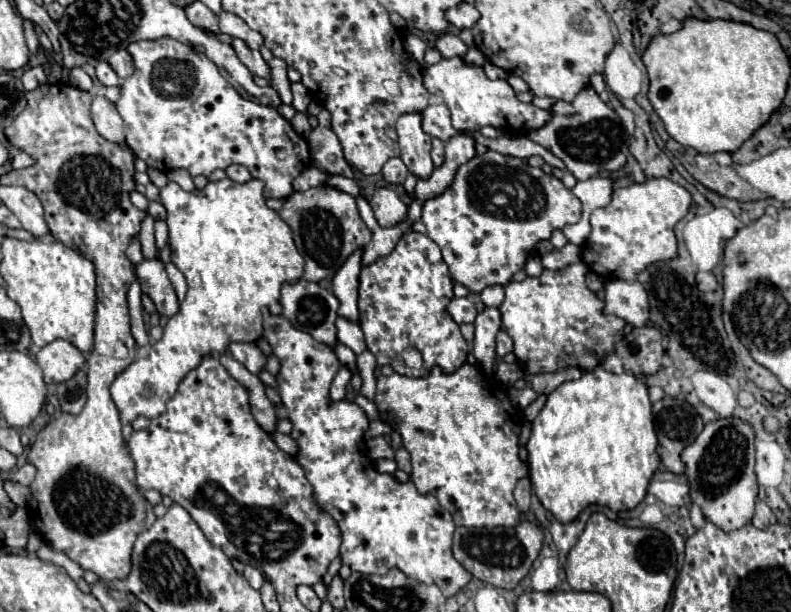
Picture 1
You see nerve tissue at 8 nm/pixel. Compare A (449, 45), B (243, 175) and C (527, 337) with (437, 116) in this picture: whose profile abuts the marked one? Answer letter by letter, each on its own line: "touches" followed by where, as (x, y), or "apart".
A: apart
B: apart
C: apart

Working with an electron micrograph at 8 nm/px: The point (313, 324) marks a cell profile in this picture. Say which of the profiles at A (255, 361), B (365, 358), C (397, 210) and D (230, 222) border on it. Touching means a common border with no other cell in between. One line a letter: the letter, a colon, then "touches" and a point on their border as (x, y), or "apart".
A: apart
B: apart
C: apart
D: touches (280, 291)

